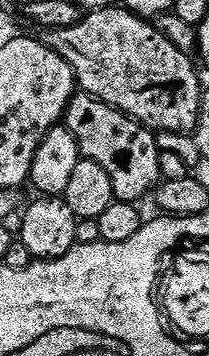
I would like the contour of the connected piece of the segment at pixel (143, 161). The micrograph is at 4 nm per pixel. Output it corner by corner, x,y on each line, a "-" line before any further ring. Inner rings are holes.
78,92
68,104
64,124
72,136
76,136
83,158
91,158
104,168
104,172
108,172
108,176
112,176
117,201
141,203
141,198
159,185
162,151
158,149
155,131
130,118
124,111

